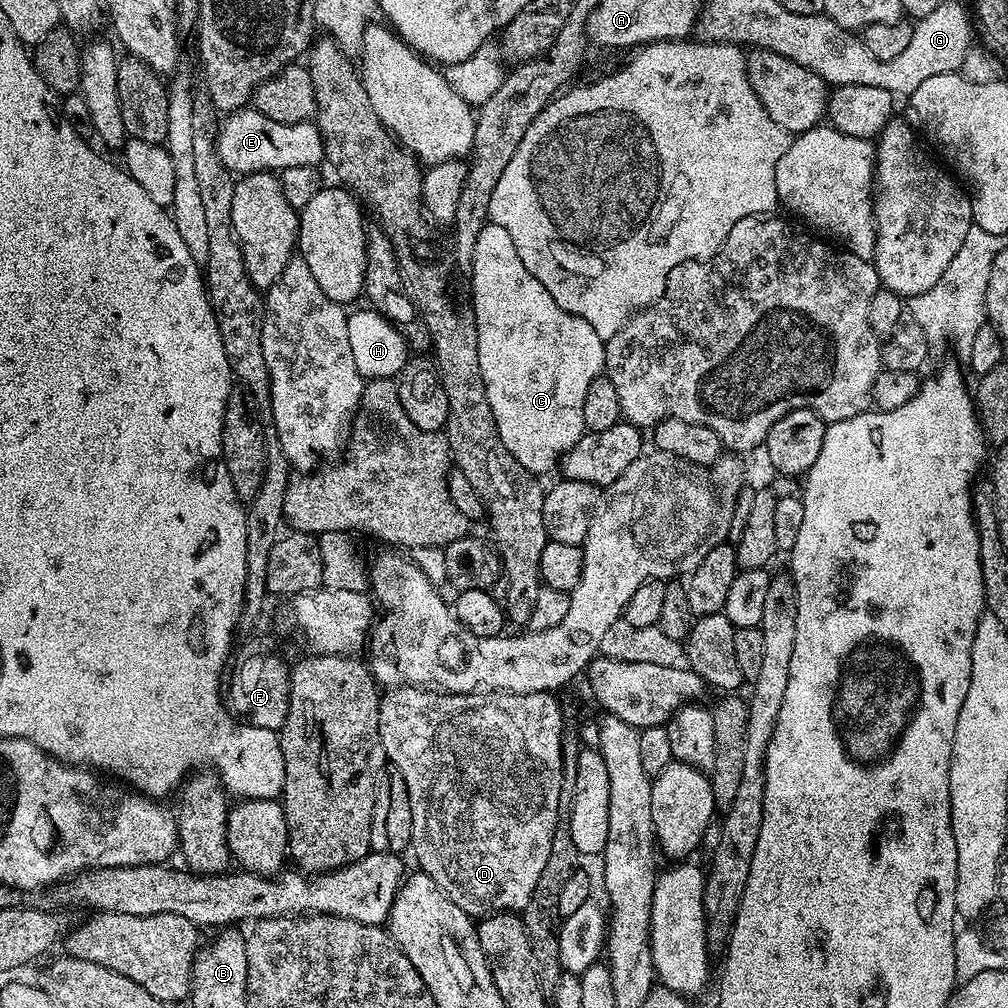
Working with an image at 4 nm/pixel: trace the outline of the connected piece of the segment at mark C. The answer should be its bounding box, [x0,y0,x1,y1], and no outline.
[470,222,605,474]

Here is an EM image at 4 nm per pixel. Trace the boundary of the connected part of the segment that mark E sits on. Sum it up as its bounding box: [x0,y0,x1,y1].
[216,106,324,174]

